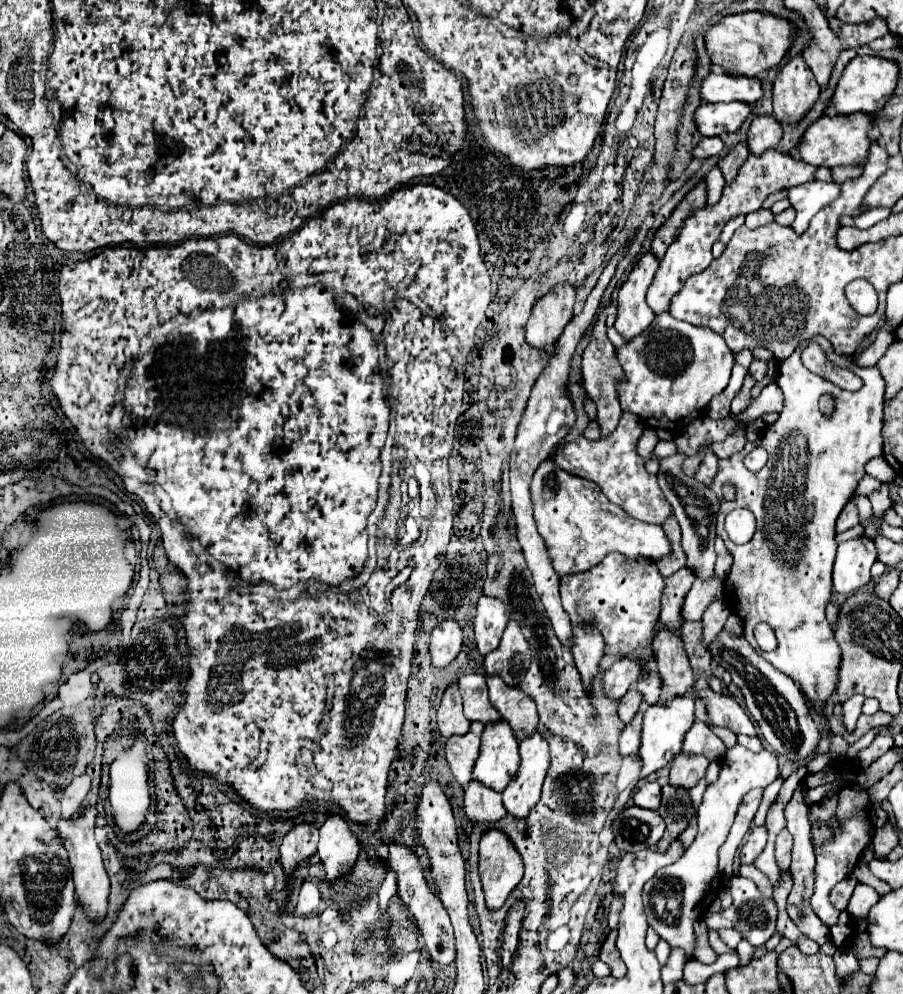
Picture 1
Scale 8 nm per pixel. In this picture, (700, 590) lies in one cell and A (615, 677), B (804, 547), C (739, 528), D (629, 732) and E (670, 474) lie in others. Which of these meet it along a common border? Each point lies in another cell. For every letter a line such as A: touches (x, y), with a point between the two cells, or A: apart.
A: apart
B: touches (723, 588)
C: apart
D: apart
E: touches (706, 578)

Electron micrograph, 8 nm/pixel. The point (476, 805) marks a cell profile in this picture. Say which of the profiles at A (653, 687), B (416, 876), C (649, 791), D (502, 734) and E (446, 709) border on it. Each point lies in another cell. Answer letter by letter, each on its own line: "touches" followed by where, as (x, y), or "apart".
A: apart
B: apart
C: apart
D: touches (486, 785)
E: apart

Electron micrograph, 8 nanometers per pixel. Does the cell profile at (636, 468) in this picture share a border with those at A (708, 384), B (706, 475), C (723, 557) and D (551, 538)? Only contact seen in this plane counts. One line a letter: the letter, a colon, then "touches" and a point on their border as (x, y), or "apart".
A: touches (636, 415)
B: apart
C: apart
D: touches (603, 492)

